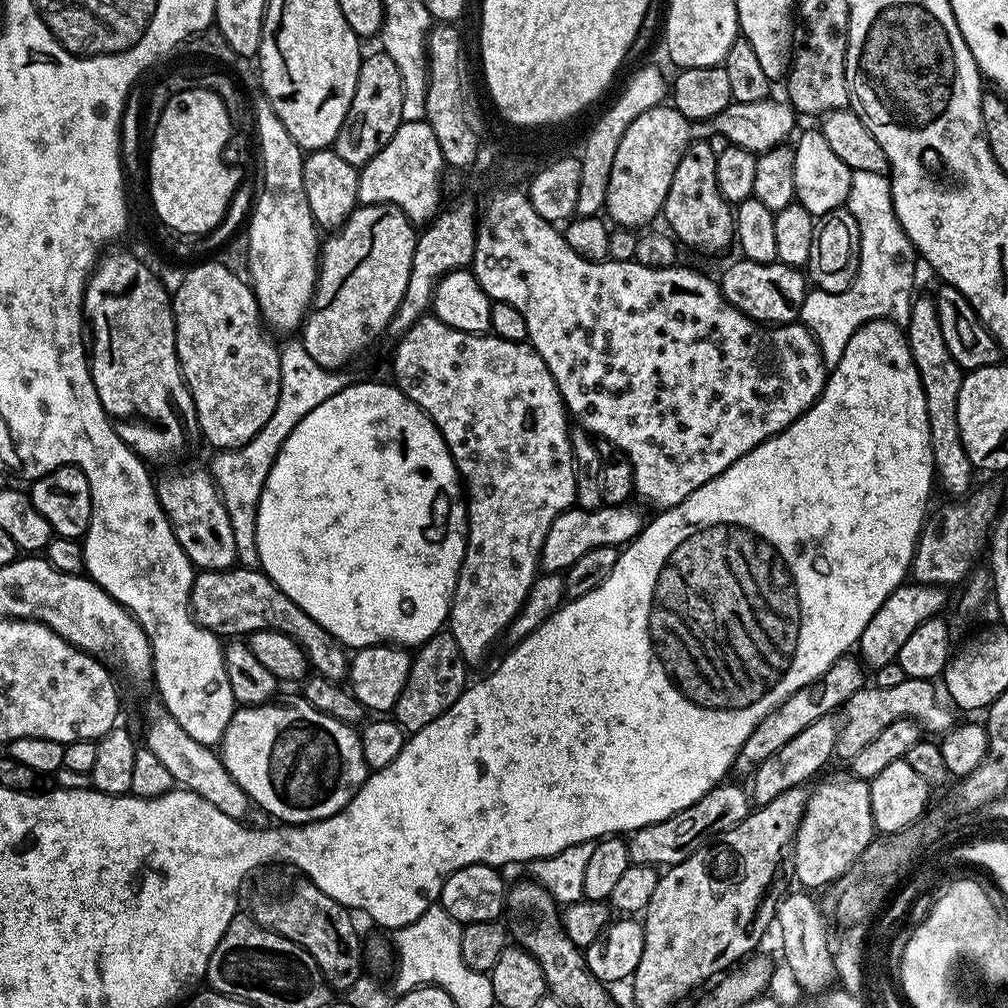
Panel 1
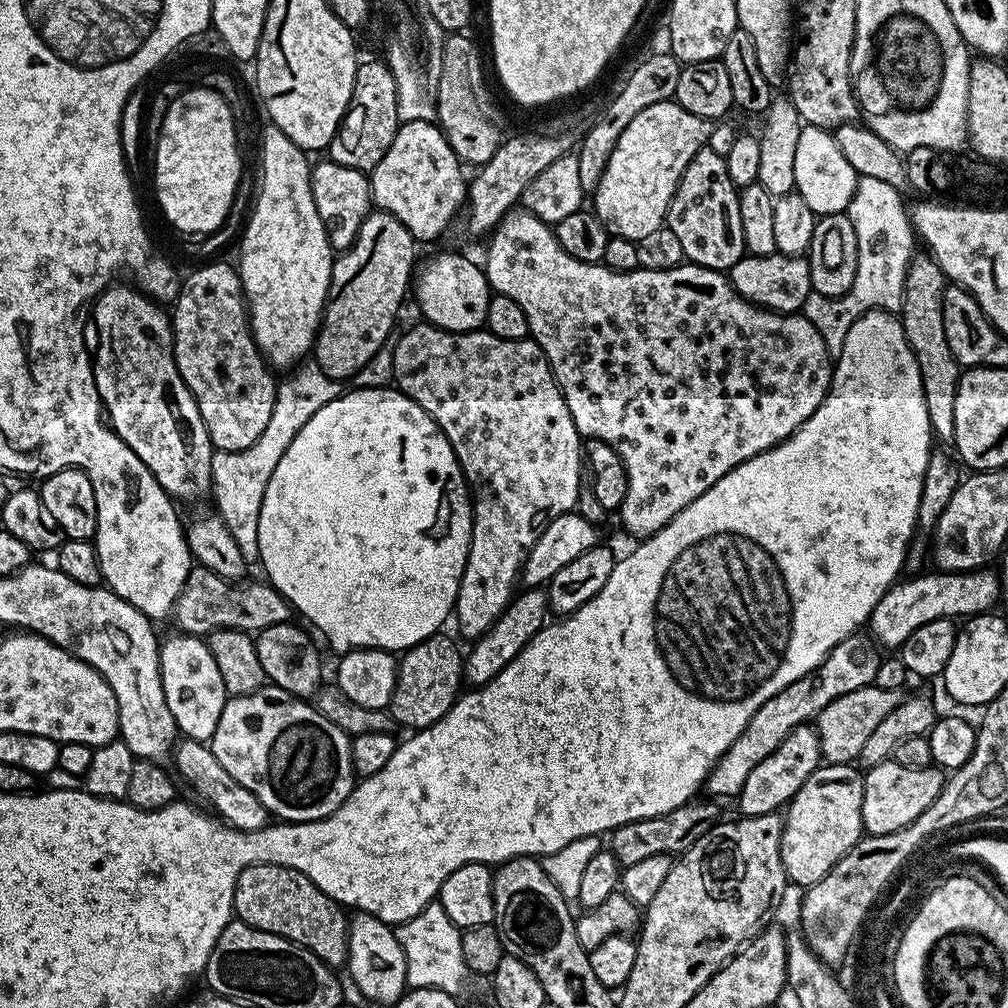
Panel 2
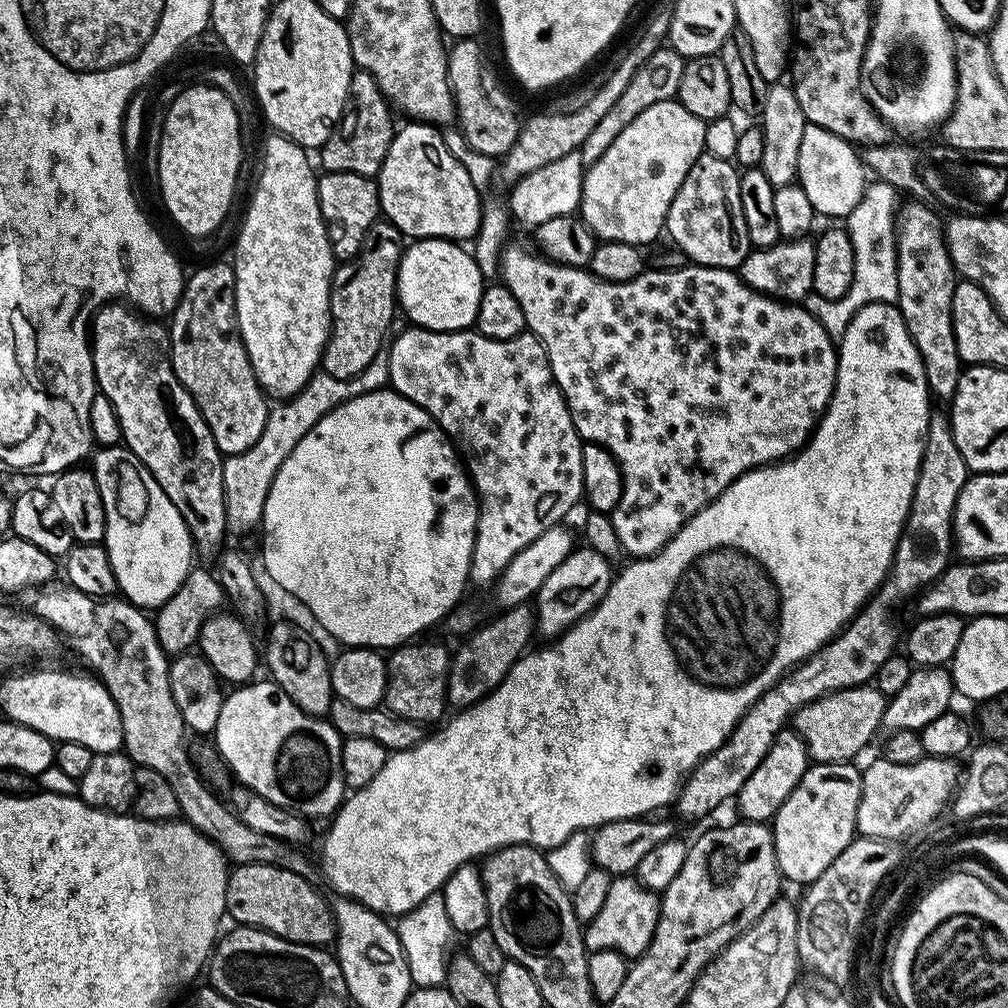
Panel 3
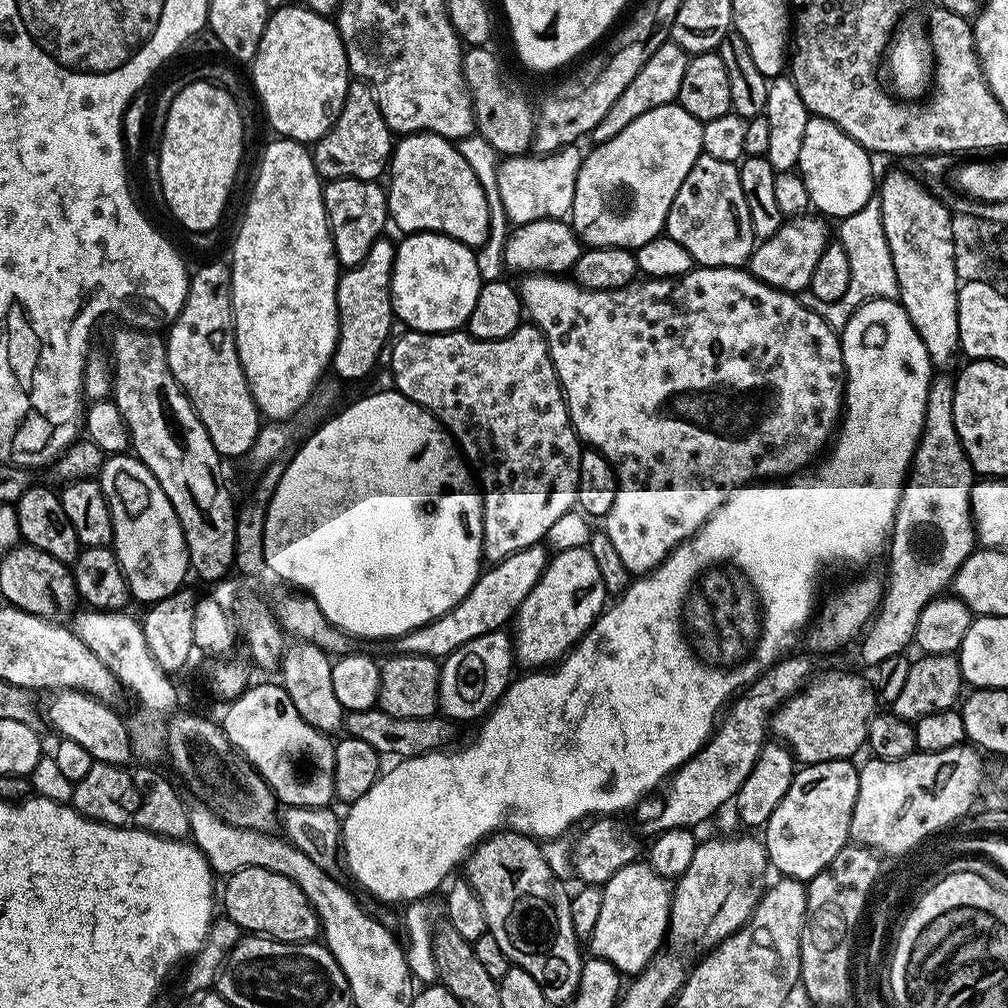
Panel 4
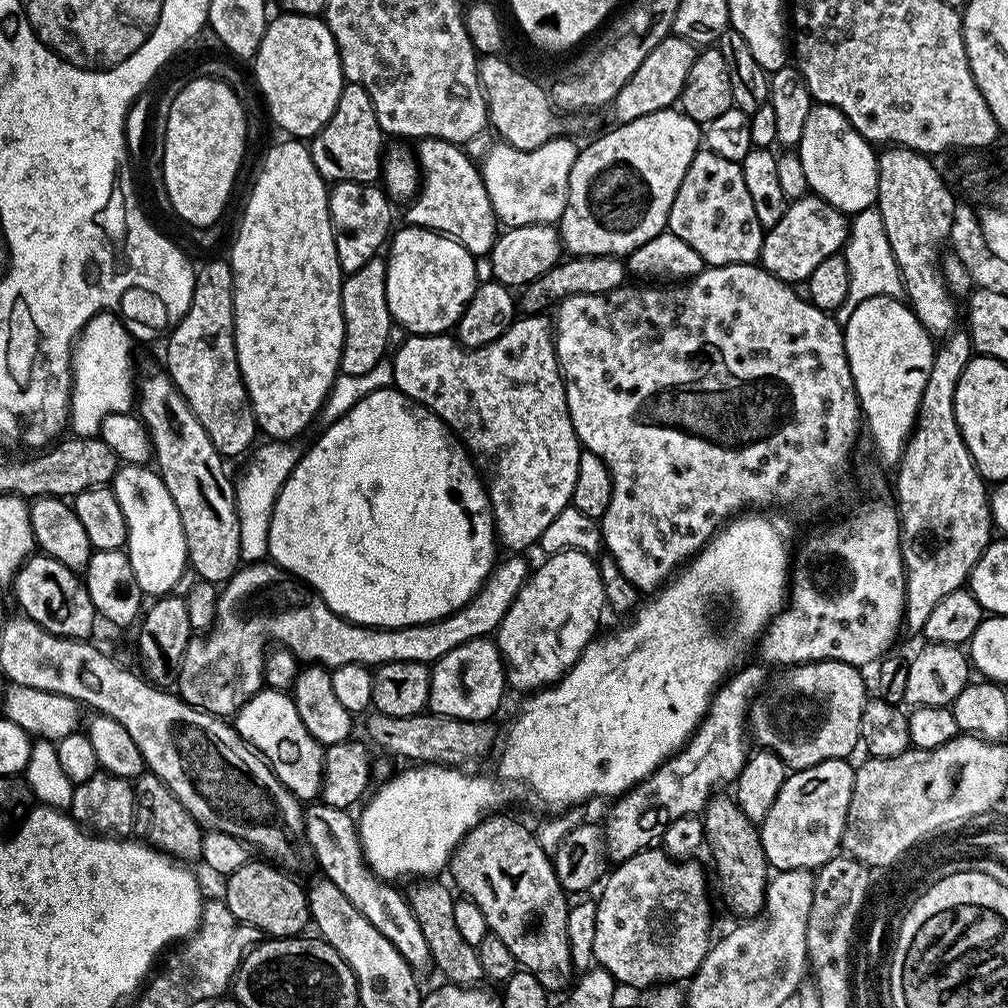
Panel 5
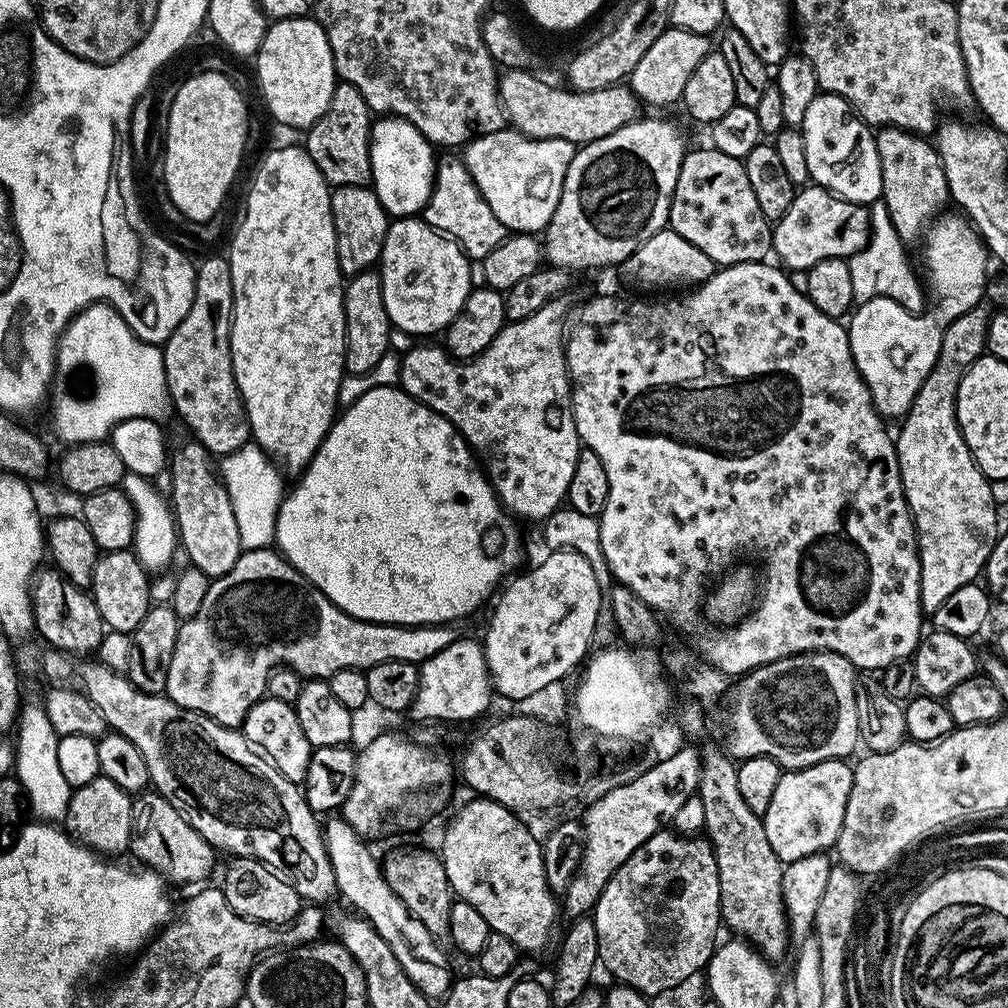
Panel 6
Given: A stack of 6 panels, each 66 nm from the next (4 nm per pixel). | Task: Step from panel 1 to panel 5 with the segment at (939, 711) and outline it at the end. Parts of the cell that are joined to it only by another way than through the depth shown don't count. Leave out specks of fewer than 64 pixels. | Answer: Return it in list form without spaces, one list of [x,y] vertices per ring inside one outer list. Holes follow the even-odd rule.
[[[813,660],[810,664],[789,667],[776,680],[768,693],[754,700],[748,714],[750,736],[761,749],[778,754],[789,769],[809,768],[818,762],[843,760],[860,744],[860,727],[864,703],[870,698],[870,688],[864,685],[864,676],[855,664],[841,660]]]

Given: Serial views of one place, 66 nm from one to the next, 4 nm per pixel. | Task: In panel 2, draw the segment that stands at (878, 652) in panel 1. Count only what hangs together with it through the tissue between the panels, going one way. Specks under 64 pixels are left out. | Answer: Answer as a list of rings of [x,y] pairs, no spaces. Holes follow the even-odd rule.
[[[985,566],[974,572],[931,570],[932,572],[925,571],[908,578],[912,580],[901,579],[889,588],[878,606],[874,606],[870,621],[872,639],[881,649],[899,650],[906,638],[910,638],[910,634],[914,634],[918,626],[926,626],[926,622],[957,618],[956,616],[971,618],[977,613],[991,613],[996,608],[994,606],[1002,591],[1002,585],[999,575],[990,569],[991,567]]]

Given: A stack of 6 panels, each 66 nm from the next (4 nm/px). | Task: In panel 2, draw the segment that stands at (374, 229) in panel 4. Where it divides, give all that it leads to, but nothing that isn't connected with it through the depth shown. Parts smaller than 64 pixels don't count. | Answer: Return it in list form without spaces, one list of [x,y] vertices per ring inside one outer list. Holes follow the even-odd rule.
[[[327,158],[321,160],[321,164],[311,165],[310,190],[314,194],[314,206],[318,206],[318,218],[322,218],[330,246],[337,253],[342,253],[356,241],[362,222],[373,211],[372,186],[365,173],[350,166],[338,166],[338,162]]]

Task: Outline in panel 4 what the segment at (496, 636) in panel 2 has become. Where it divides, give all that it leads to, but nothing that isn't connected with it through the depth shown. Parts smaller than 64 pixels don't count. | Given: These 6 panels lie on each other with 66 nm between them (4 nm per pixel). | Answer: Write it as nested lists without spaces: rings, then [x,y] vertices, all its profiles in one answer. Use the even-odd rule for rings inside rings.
[[[501,630],[482,634],[466,646],[458,646],[451,654],[443,657],[440,664],[440,707],[439,711],[453,722],[459,720],[479,721],[492,711],[502,694],[514,679],[514,640],[507,631]]]

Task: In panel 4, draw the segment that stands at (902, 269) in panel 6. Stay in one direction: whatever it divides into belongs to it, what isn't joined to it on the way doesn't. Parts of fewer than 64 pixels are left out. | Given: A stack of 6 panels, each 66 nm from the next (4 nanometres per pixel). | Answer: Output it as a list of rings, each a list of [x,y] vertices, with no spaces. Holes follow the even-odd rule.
[[[873,196],[862,210],[843,217],[839,224],[841,226],[838,240],[847,250],[851,268],[852,280],[850,286],[847,287],[846,293],[842,294],[842,298],[834,303],[822,302],[820,298],[815,297],[810,288],[796,294],[802,306],[814,310],[837,332],[844,330],[846,322],[853,316],[854,310],[866,301],[872,299],[897,299],[899,297],[897,275],[894,273],[893,259],[890,257],[890,248],[887,245],[885,231],[882,227],[879,197]]]

